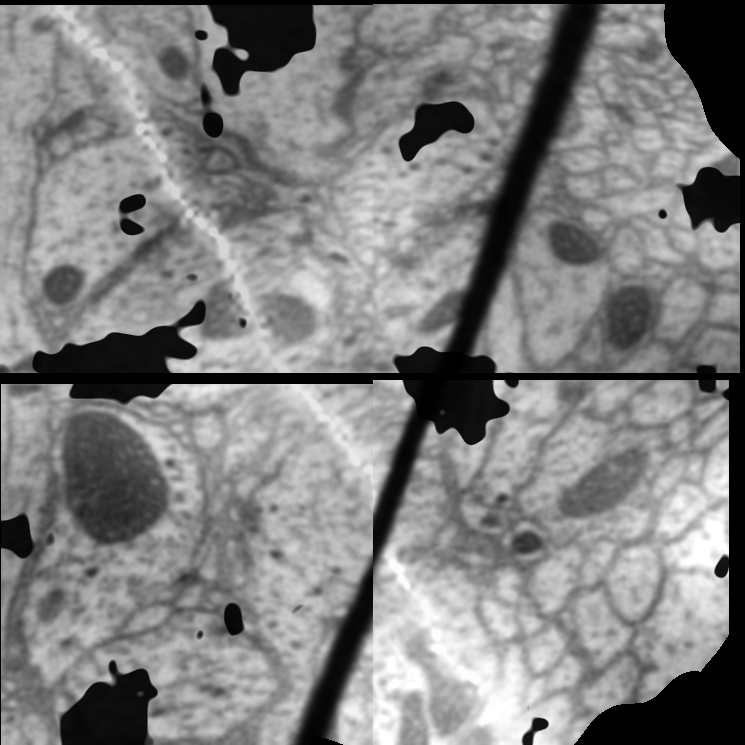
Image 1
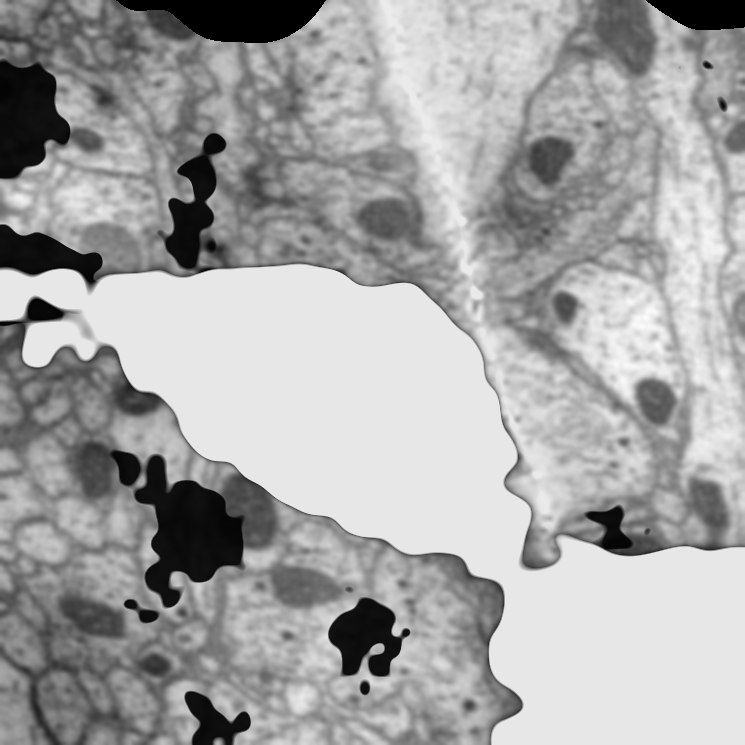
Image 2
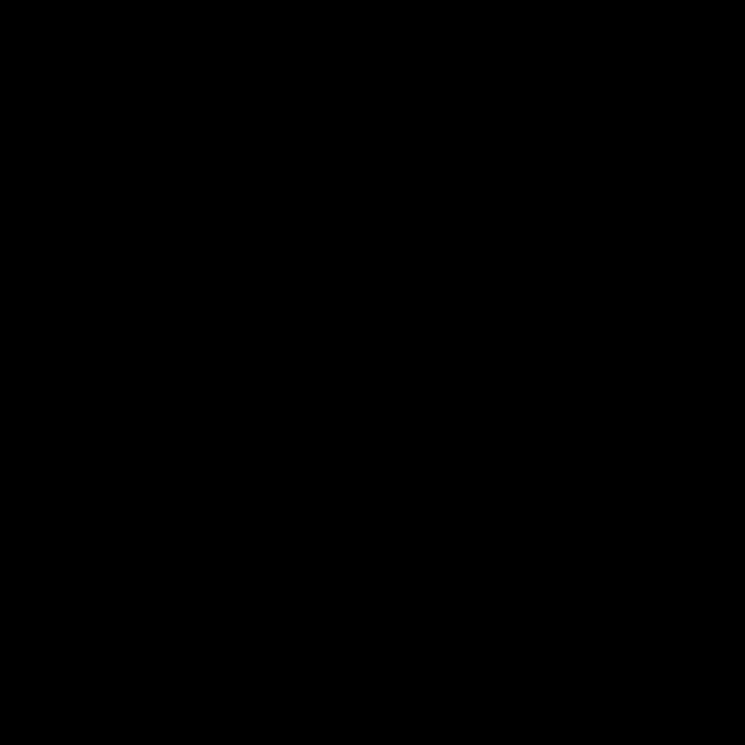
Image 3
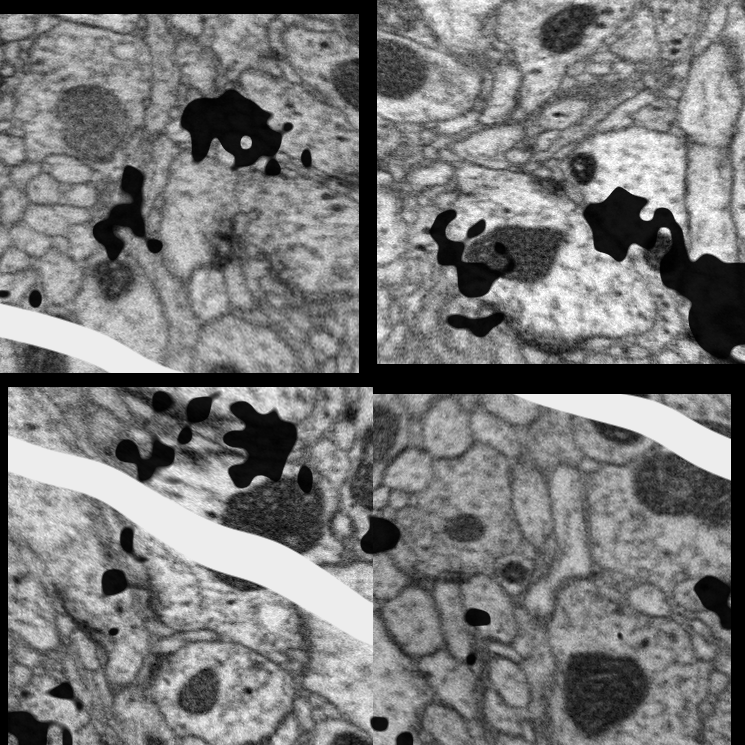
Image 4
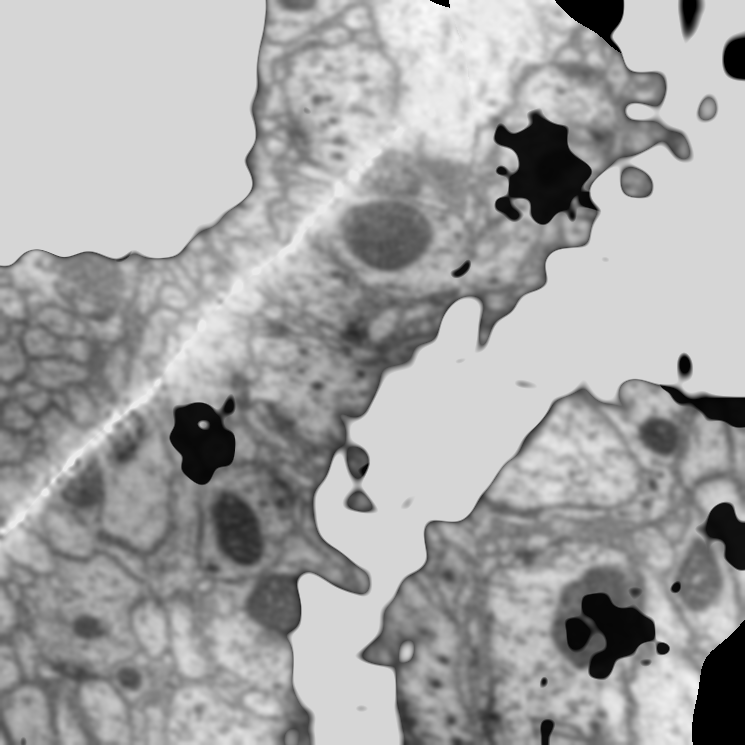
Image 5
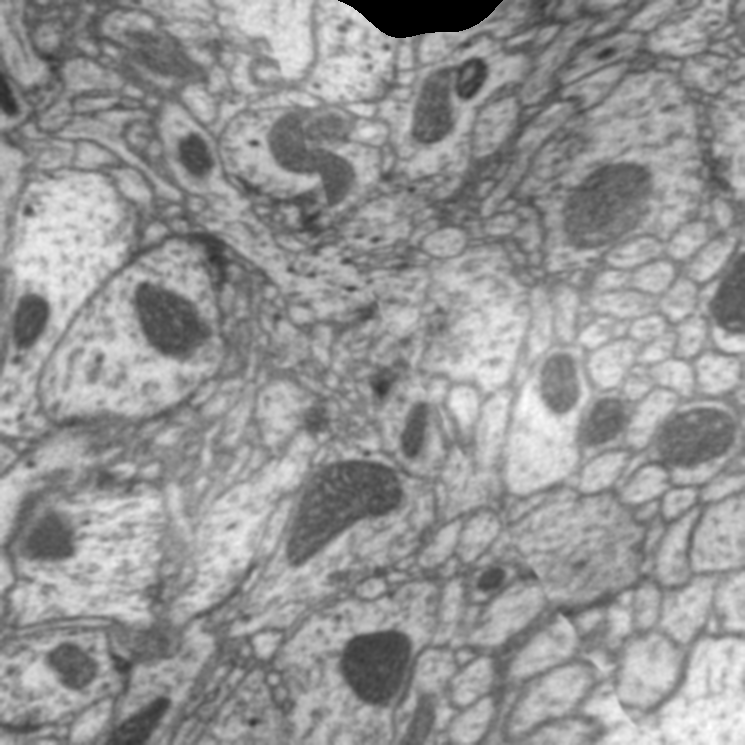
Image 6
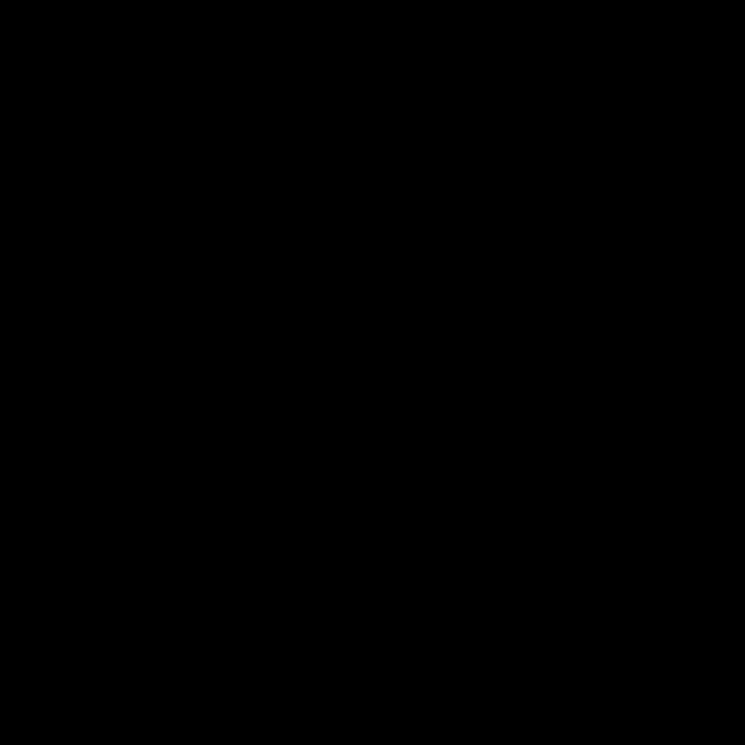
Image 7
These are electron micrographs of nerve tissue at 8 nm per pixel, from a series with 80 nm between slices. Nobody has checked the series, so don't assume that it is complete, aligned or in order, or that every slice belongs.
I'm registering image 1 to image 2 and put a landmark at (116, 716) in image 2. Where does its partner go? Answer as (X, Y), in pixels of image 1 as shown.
(577, 599)

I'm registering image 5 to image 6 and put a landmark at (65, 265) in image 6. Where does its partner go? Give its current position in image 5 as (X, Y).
(637, 398)

